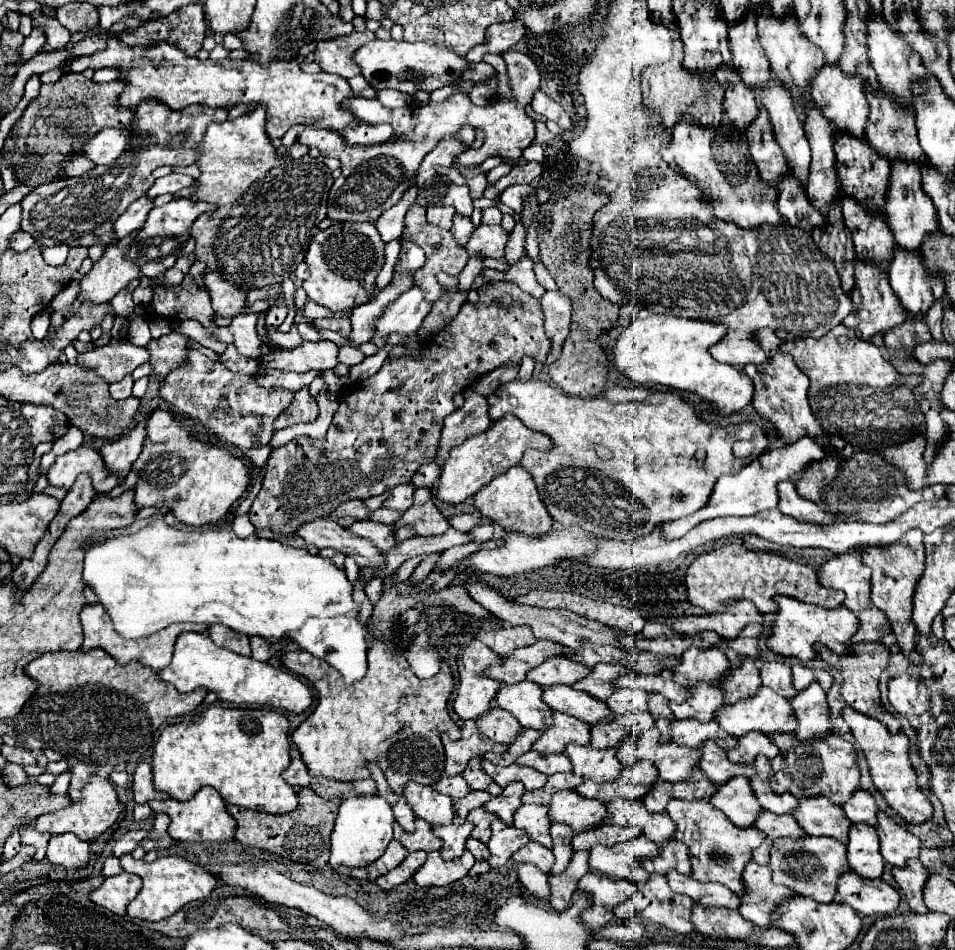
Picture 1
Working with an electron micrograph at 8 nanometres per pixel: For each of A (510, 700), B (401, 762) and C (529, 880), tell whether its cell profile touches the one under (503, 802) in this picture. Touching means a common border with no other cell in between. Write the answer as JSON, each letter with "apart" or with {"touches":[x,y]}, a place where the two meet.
{"A":"apart","B":"apart","C":"apart"}

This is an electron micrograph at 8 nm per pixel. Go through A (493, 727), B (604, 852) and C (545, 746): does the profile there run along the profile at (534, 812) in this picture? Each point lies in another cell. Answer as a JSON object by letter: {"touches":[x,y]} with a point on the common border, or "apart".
{"A":"apart","B":"apart","C":"apart"}

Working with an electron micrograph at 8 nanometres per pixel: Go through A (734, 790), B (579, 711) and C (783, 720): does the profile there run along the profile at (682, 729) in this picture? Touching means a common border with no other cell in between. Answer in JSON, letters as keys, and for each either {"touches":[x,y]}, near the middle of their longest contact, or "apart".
{"A":"apart","B":"apart","C":{"touches":[718,725]}}

